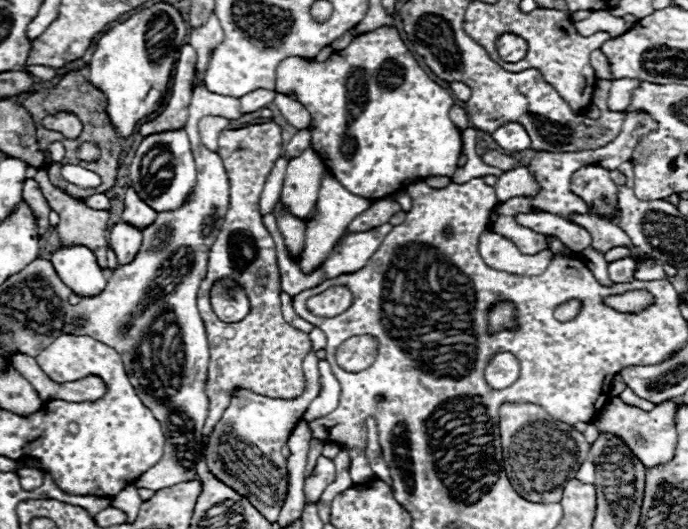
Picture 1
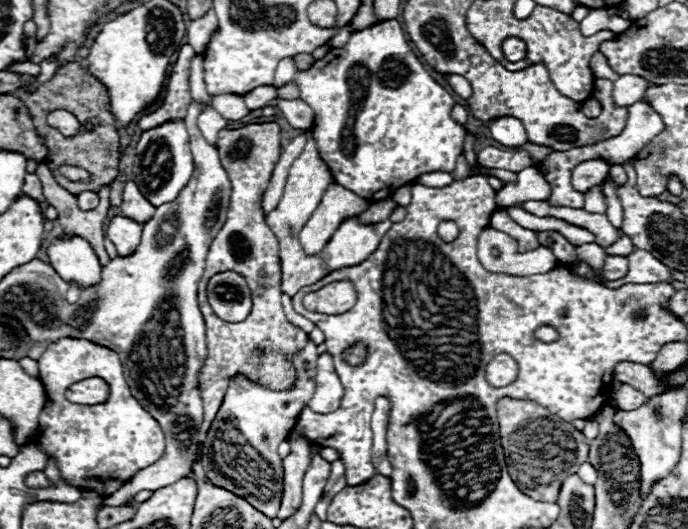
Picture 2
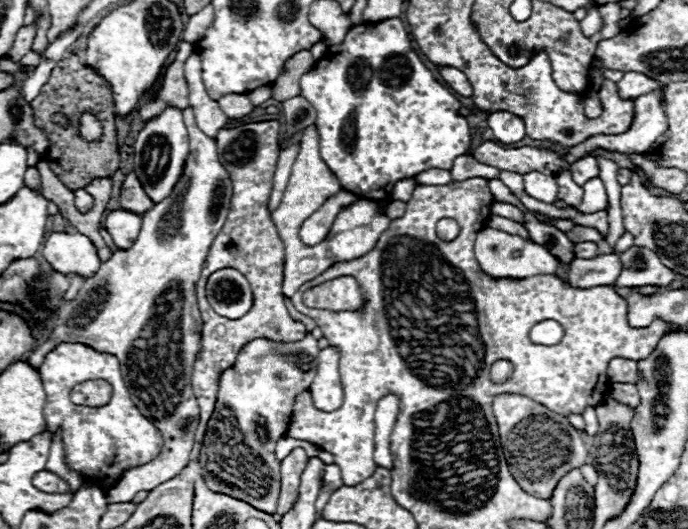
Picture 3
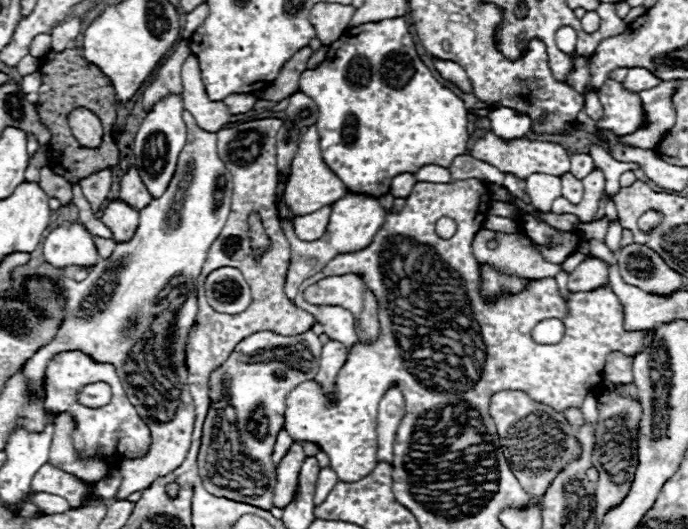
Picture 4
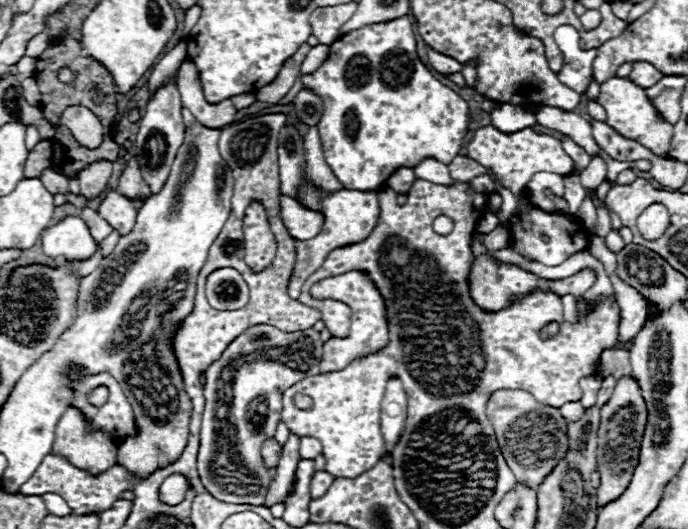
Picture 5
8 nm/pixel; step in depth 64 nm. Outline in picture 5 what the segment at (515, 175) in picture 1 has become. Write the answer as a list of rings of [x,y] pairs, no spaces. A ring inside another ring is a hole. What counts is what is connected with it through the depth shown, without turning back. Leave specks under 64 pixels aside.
[[[538,172],[528,182],[528,198],[538,208],[552,212],[554,210],[554,198],[564,194],[564,178],[560,174],[550,172]]]

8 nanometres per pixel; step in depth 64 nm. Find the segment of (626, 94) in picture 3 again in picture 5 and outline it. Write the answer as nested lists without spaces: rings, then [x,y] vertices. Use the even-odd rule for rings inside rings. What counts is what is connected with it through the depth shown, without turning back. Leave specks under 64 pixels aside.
[[[634,64],[630,72],[630,80],[640,88],[650,88],[650,84],[656,84],[662,78],[658,70],[650,64]]]

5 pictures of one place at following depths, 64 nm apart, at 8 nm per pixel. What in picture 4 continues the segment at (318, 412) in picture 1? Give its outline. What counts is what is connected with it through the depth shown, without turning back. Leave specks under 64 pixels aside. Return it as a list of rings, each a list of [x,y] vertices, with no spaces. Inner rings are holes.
[[[328,342],[322,348],[322,358],[320,358],[320,372],[316,376],[316,382],[324,388],[326,394],[336,390],[336,376],[346,360],[346,348],[338,342]]]

